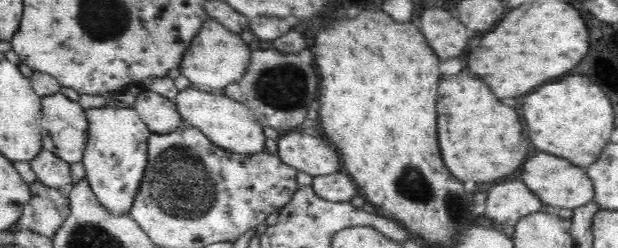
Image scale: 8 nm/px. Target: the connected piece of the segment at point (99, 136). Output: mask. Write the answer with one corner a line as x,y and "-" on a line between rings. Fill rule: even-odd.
93,107
84,110
88,136
82,162
86,179
101,205
123,216
131,214
134,196
146,167
146,138
151,134
137,111
130,107

